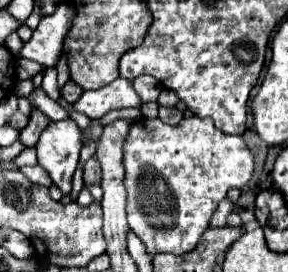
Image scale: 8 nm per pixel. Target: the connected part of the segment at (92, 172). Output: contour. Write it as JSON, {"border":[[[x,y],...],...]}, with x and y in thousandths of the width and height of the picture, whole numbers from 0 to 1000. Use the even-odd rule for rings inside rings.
{"border":[[[313,581],[292,603],[292,676],[347,676],[347,596],[333,596],[333,581]]]}

